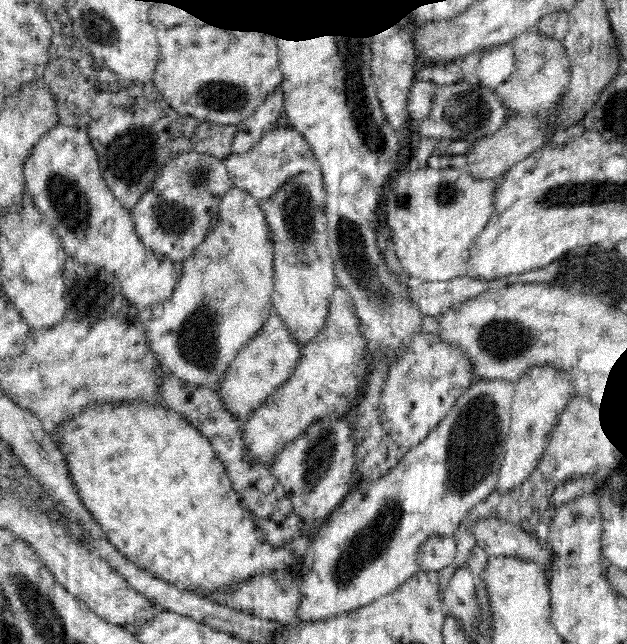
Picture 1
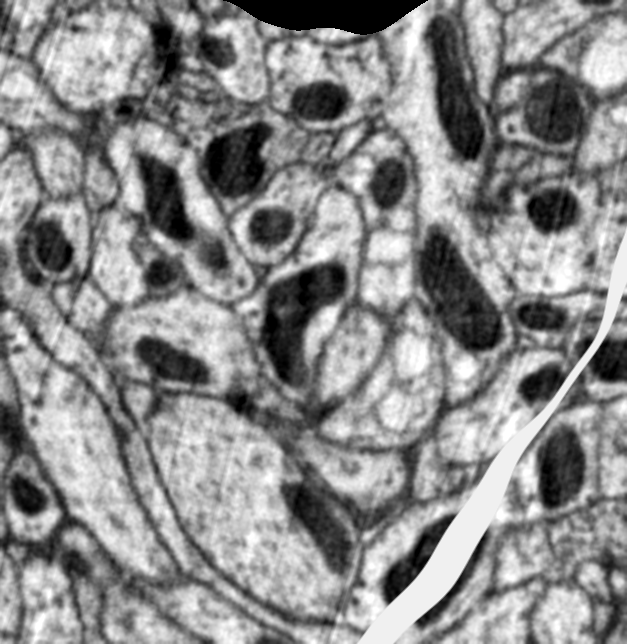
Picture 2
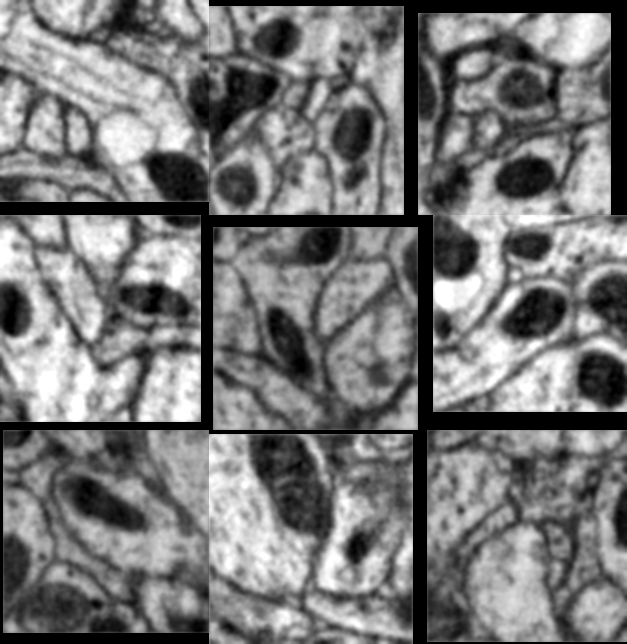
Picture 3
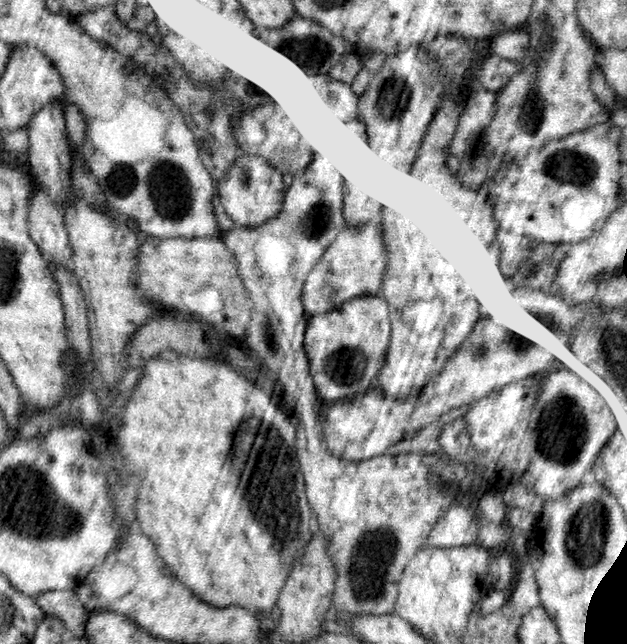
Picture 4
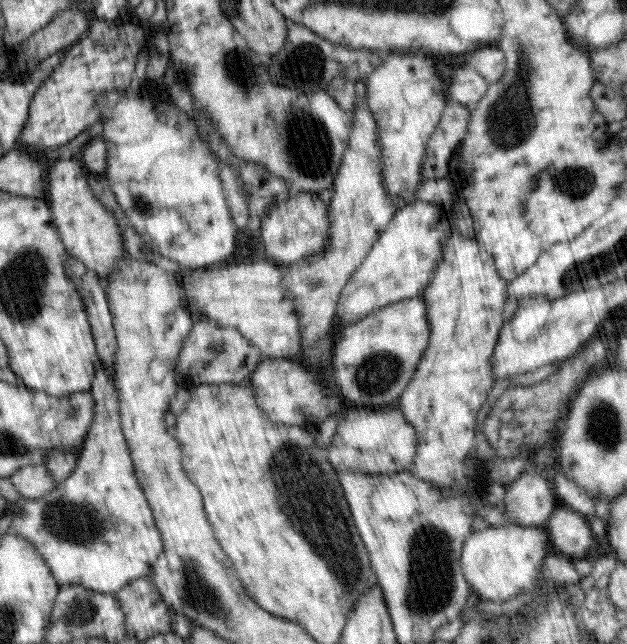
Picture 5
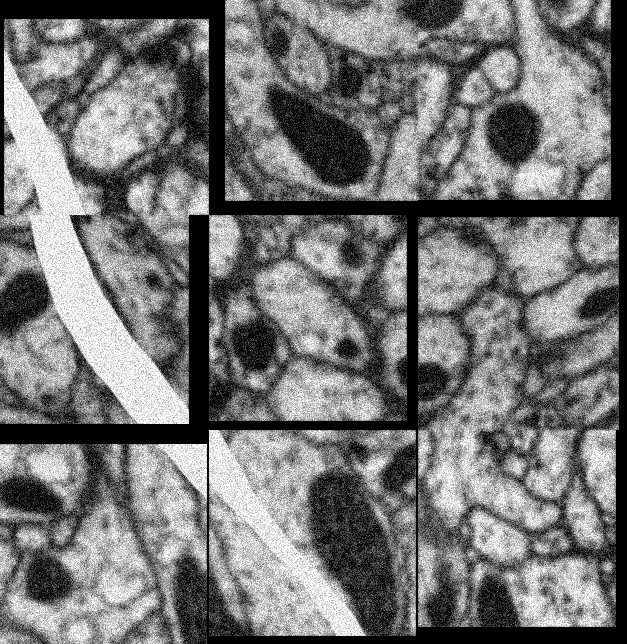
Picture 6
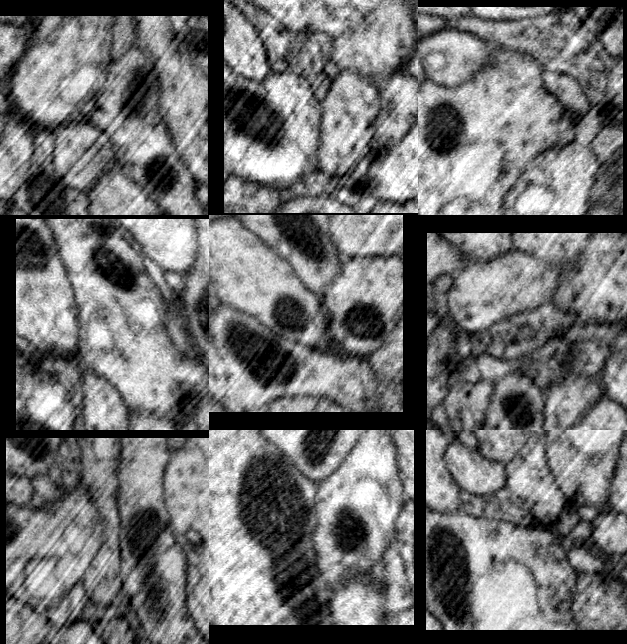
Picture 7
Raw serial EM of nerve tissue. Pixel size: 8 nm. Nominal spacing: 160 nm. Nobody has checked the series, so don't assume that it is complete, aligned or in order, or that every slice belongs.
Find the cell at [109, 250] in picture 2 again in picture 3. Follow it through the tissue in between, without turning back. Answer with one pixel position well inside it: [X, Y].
[101, 239]

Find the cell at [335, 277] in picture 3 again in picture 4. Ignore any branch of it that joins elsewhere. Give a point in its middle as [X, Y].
[355, 266]

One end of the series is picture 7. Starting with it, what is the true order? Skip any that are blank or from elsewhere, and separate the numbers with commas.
7, 6, 5, 4, 3, 2, 1

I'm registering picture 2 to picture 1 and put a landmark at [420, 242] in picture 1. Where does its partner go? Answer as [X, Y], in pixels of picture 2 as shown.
[506, 249]

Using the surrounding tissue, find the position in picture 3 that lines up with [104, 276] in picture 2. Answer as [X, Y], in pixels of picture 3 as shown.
[69, 219]

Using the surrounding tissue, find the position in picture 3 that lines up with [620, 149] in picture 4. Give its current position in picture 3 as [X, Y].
[589, 161]

